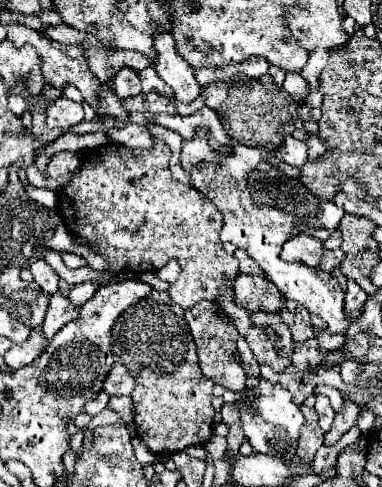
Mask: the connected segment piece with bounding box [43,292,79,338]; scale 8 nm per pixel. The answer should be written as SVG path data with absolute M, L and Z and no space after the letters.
M61 292L51 294L47 316L43 322L43 332L47 338L53 338L53 334L63 328L67 322L75 320L79 316L79 308Z

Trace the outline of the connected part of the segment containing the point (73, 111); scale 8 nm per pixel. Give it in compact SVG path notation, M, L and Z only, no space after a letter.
M61 96L53 106L47 108L45 114L49 128L69 128L83 120L83 106Z

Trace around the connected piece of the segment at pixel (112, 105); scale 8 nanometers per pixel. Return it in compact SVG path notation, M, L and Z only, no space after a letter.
M104 84L103 88L101 88L99 96L101 96L101 100L99 103L99 108L97 109L98 114L107 113L107 115L112 116L115 120L123 120L123 122L127 122L129 112L123 108L121 98L112 92L106 84Z

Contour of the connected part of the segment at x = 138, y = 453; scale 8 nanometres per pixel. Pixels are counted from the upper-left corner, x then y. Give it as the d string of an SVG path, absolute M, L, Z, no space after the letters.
M137 436L132 438L132 448L138 462L142 465L148 463L154 464L155 460L157 462L157 457L153 455L149 448L147 449L144 442Z

